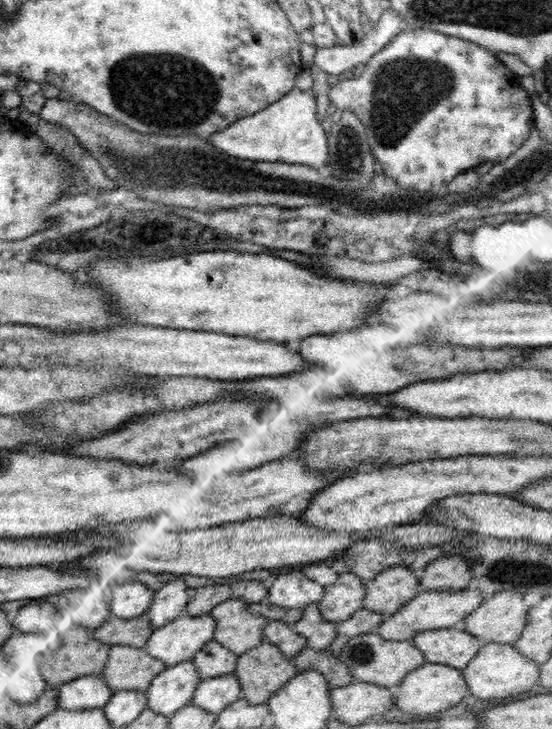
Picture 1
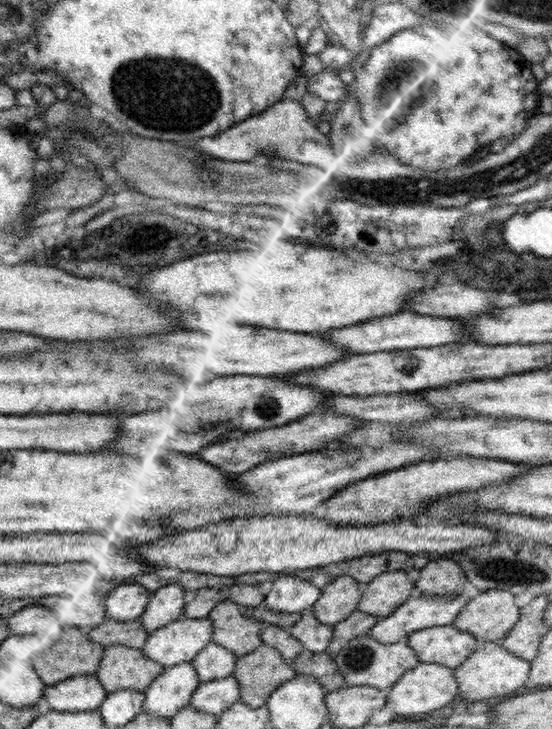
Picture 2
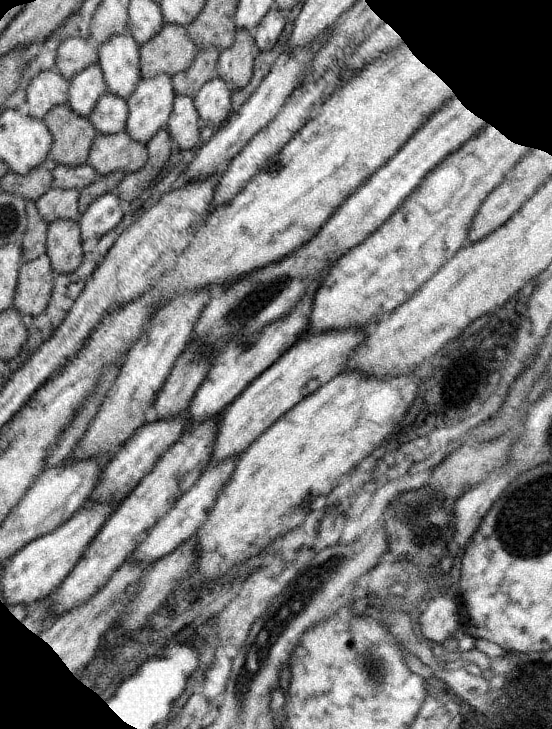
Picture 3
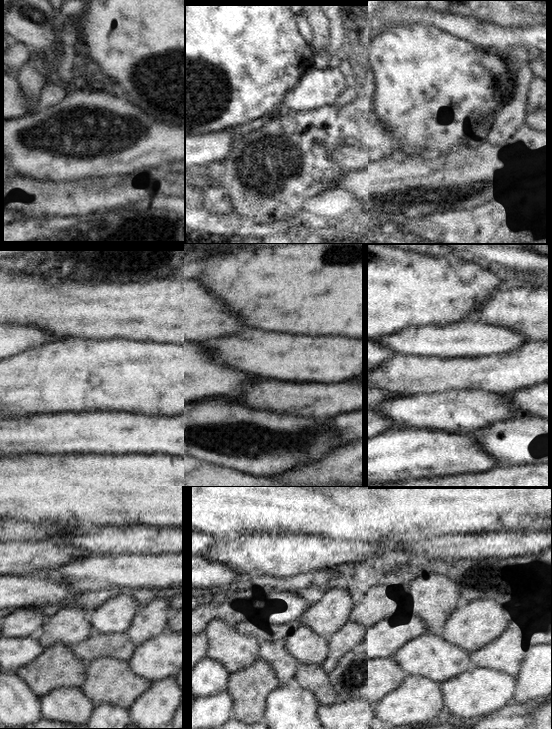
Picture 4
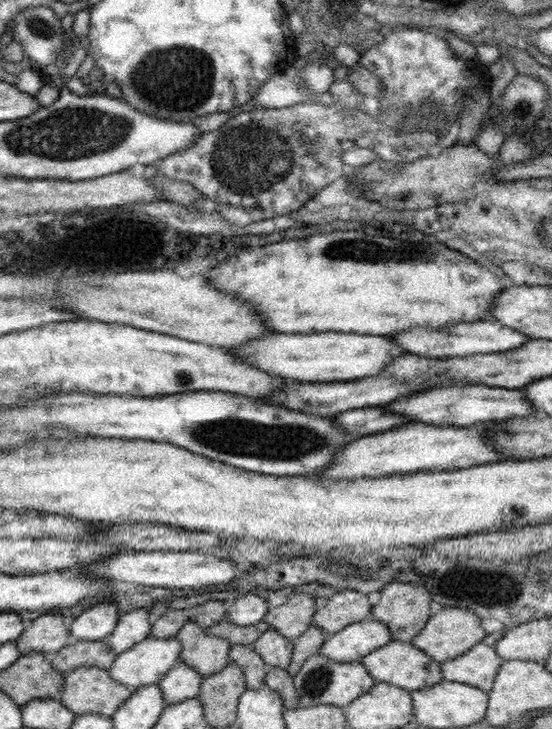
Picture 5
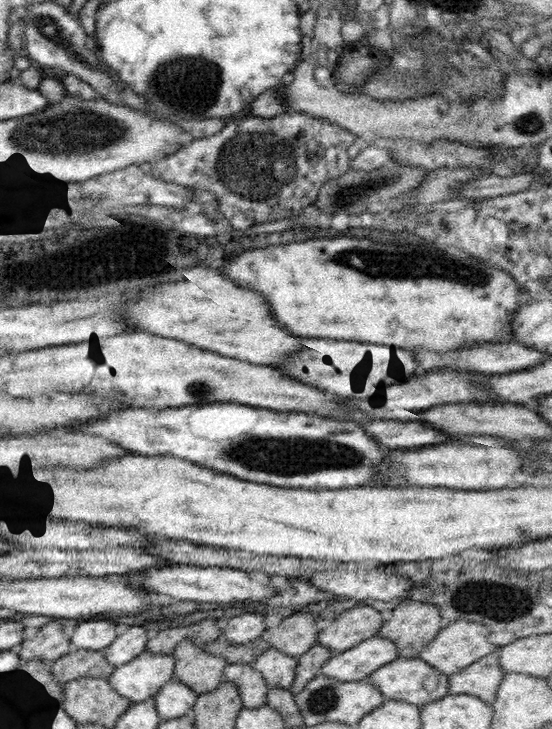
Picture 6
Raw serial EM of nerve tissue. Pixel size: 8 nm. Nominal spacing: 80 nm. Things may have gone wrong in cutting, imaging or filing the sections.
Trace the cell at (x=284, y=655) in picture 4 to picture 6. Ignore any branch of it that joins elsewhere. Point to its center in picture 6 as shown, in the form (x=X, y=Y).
(x=254, y=689)

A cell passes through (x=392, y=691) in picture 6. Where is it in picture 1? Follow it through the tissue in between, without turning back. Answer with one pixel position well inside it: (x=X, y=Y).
(x=454, y=648)

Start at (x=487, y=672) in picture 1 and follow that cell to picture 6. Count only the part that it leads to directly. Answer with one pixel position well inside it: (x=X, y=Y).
(x=456, y=718)

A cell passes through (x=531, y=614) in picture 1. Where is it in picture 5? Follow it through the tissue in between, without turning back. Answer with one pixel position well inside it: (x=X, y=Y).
(x=478, y=668)

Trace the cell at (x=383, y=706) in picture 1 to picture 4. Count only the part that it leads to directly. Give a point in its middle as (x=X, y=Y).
(x=354, y=719)

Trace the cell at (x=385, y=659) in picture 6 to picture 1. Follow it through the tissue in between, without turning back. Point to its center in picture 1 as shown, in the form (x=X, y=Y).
(x=431, y=610)

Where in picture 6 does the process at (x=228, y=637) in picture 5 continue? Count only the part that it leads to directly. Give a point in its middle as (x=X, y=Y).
(x=247, y=654)

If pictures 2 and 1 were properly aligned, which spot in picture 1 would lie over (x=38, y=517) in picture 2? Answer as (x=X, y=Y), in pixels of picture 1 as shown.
(x=36, y=518)

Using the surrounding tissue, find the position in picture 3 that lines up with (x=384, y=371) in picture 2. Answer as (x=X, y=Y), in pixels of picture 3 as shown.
(x=188, y=457)

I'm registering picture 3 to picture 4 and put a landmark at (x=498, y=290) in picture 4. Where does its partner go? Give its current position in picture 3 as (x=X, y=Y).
(x=169, y=597)

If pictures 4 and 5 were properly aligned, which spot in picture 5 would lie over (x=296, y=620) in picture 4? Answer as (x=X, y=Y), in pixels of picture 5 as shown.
(x=269, y=618)

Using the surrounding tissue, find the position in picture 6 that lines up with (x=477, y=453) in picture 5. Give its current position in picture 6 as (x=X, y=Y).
(x=490, y=476)

